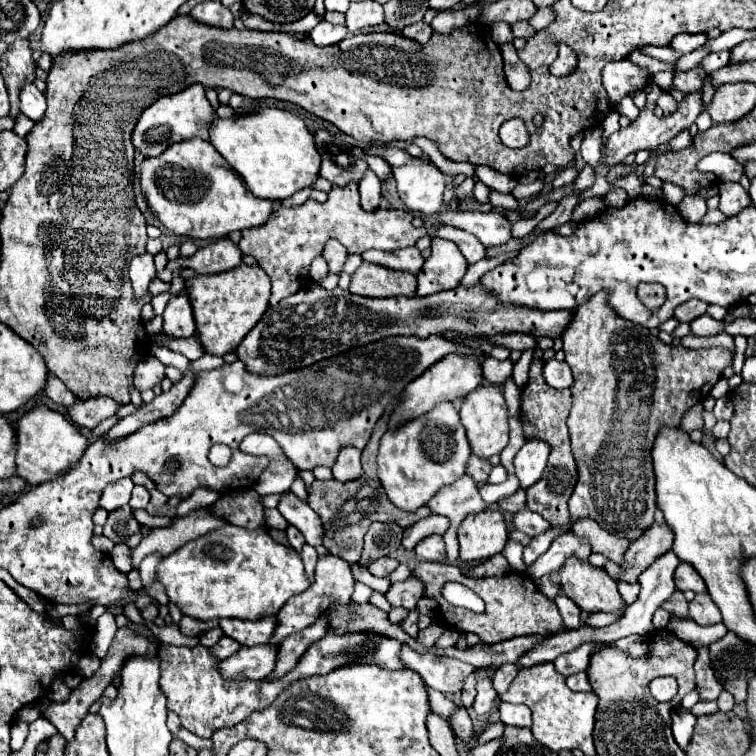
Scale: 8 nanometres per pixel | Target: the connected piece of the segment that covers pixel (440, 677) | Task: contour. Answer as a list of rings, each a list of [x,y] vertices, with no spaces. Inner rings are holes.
[[[406,644],[402,646],[402,662],[406,668],[418,672],[430,688],[444,694],[460,692],[466,676],[474,672],[474,666],[458,658],[448,658],[432,652],[420,654]]]

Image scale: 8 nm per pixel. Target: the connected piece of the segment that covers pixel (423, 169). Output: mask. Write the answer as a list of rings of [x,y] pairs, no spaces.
[[[420,160],[392,168],[398,182],[398,196],[410,212],[436,214],[442,210],[442,192],[446,188],[444,174]]]

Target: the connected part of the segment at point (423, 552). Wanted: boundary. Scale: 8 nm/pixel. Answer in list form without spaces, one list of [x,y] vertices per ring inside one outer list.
[[[428,536],[414,548],[416,556],[428,562],[446,562],[446,546],[442,536]]]

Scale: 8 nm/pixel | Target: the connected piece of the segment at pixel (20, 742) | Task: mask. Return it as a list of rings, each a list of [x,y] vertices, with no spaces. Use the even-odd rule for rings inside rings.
[[[16,720],[16,726],[12,728],[10,736],[12,736],[12,740],[10,740],[10,746],[12,746],[14,750],[20,750],[20,748],[24,746],[24,740],[26,740],[26,736],[28,736],[28,722]]]

